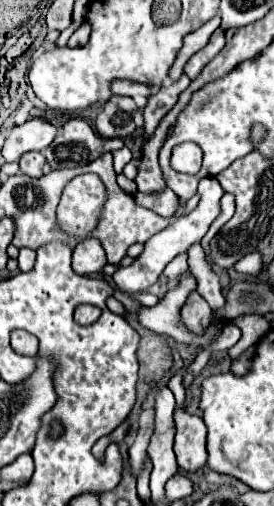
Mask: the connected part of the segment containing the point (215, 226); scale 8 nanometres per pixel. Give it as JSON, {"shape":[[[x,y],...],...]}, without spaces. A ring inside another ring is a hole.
{"shape":[[[224,193],[224,197],[220,199],[220,217],[210,225],[210,229],[208,229],[208,235],[202,239],[202,247],[204,247],[204,251],[208,251],[208,241],[214,237],[214,233],[222,227],[222,225],[226,225],[226,221],[234,215],[234,209],[236,209],[236,205],[234,205],[234,197],[230,195],[230,193]]]}

